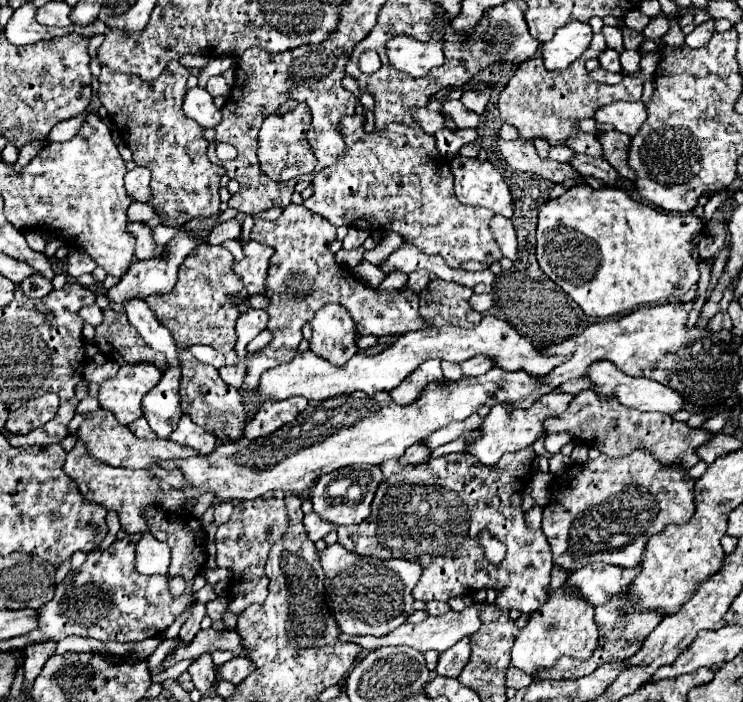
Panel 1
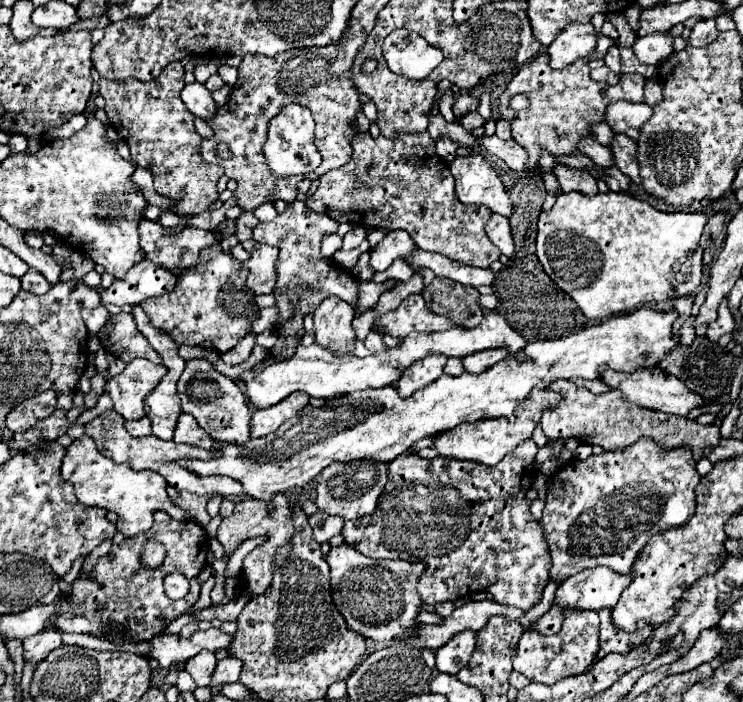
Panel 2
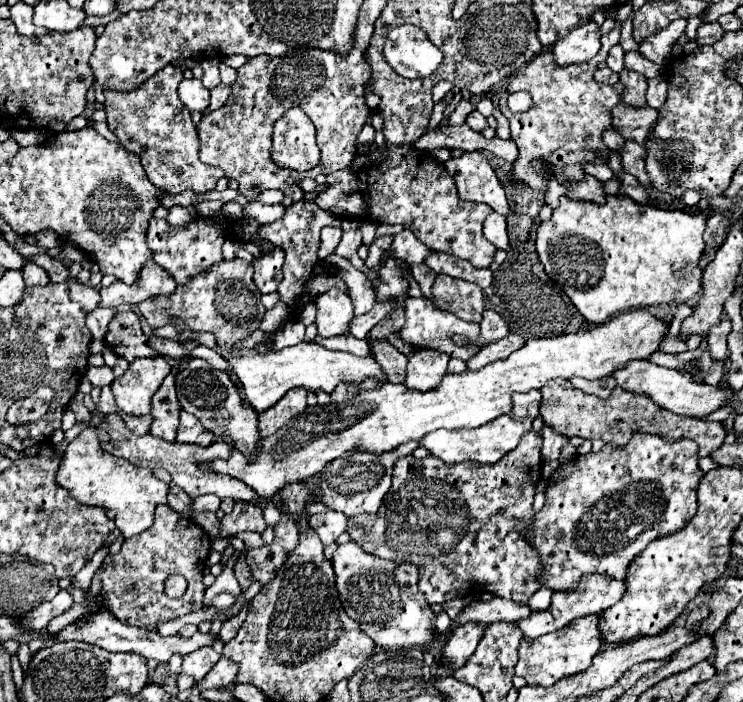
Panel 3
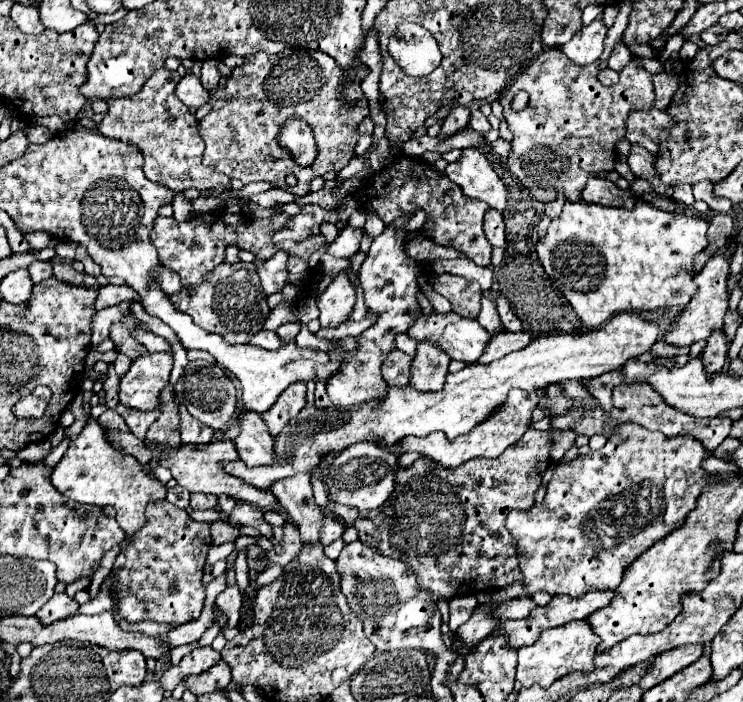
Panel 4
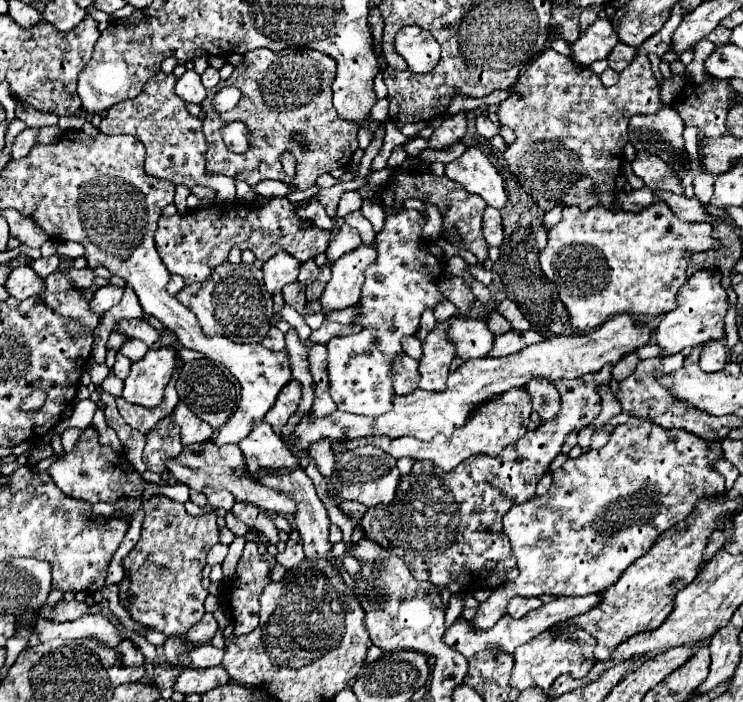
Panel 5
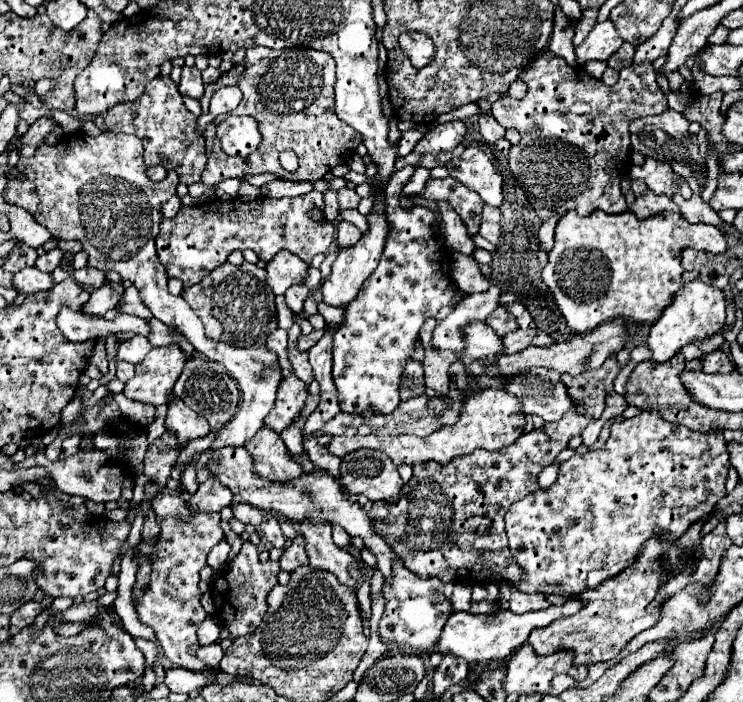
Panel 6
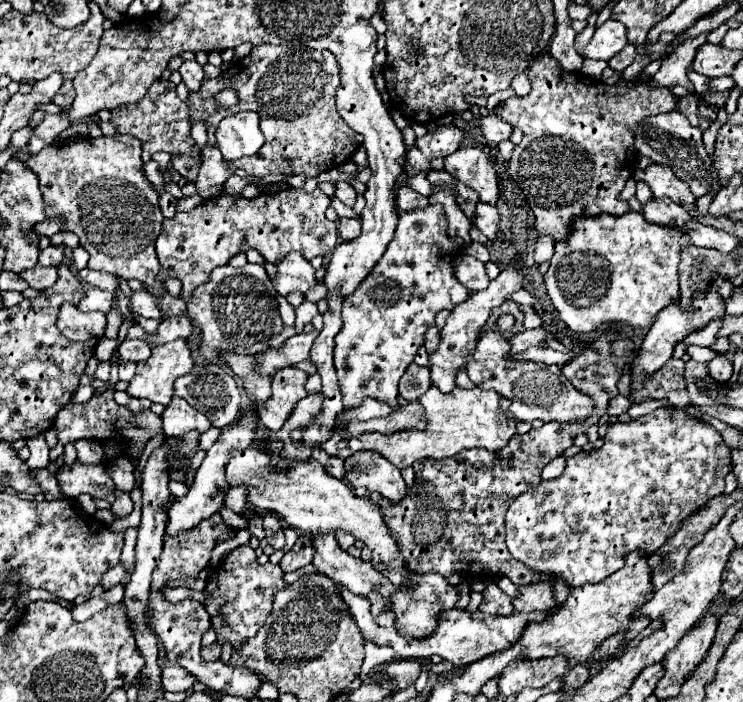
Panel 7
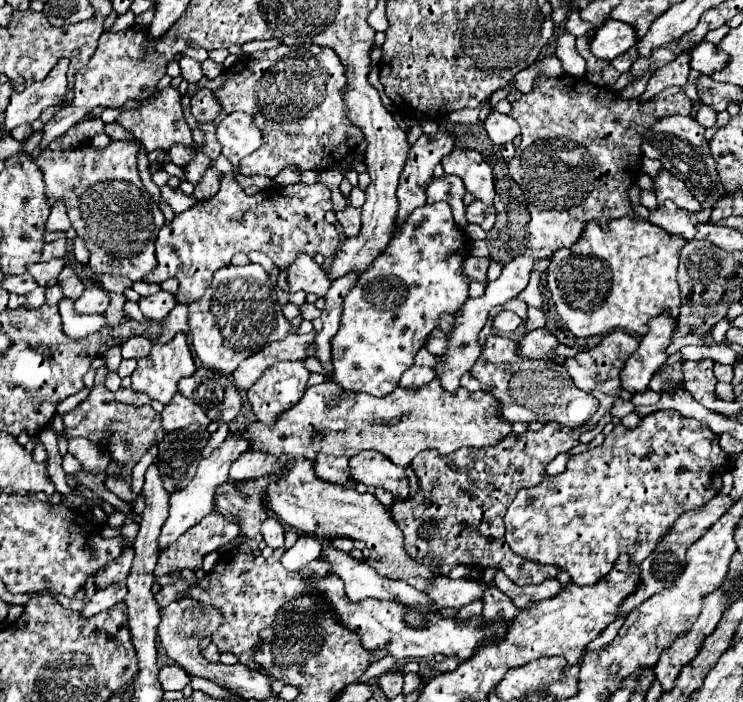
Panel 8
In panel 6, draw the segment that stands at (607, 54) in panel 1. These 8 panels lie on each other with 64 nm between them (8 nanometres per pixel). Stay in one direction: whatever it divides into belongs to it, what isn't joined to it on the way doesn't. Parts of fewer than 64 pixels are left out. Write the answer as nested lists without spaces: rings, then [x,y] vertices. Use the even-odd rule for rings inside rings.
[[[624,42],[624,44],[620,46],[620,50],[616,50],[616,52],[608,58],[608,66],[614,68],[614,70],[622,70],[622,68],[630,66],[630,64],[632,64],[632,58],[634,58],[634,52],[636,52],[636,48],[634,48],[632,44]]]

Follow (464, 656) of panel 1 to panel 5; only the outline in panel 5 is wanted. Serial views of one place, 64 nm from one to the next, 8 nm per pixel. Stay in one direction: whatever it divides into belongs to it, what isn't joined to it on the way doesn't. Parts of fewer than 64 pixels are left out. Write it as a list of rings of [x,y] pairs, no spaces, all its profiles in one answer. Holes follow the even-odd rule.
[[[636,416],[616,426],[606,446],[570,458],[554,470],[554,482],[544,496],[514,504],[504,516],[504,532],[512,542],[520,574],[516,580],[492,590],[492,596],[480,604],[472,624],[492,628],[492,624],[504,616],[504,608],[512,596],[586,596],[614,584],[634,560],[648,552],[658,534],[688,522],[698,500],[722,498],[726,494],[724,476],[712,468],[712,464],[722,458],[722,442],[708,444],[692,432],[666,430],[652,424],[652,420],[640,420]]]

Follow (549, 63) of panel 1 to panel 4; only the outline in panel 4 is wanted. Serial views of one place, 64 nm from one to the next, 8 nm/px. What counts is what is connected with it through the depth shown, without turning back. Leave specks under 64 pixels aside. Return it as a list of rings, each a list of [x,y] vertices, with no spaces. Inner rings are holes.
[[[596,18],[590,26],[584,26],[570,42],[562,44],[560,50],[576,64],[592,64],[598,62],[600,54],[604,52],[604,40],[606,40],[608,28],[604,28],[602,18]]]

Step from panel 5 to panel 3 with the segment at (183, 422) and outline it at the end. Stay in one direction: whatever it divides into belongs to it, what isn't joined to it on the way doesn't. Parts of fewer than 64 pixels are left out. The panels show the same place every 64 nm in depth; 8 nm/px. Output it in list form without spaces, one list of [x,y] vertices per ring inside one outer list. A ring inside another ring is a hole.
[[[182,410],[176,442],[190,442],[190,444],[208,446],[208,444],[212,444],[212,432],[208,432],[192,414]]]

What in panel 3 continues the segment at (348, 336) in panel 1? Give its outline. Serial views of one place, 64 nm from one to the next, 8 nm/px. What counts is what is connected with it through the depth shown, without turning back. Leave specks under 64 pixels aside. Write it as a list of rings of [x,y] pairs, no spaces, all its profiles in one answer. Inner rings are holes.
[[[332,288],[324,292],[322,296],[316,298],[316,306],[318,306],[316,324],[318,324],[320,336],[328,338],[328,336],[348,334],[348,322],[354,318],[352,314],[354,306],[346,290]]]

